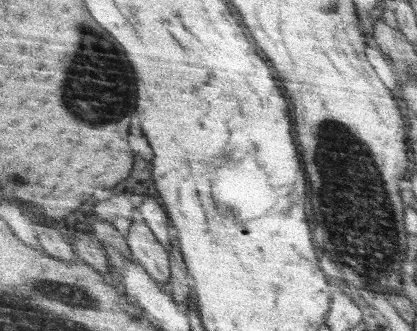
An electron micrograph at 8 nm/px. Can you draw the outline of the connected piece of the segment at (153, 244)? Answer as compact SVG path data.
M143 218L135 220L127 237L133 254L144 264L148 273L162 286L171 285L171 253L158 239L149 223Z

